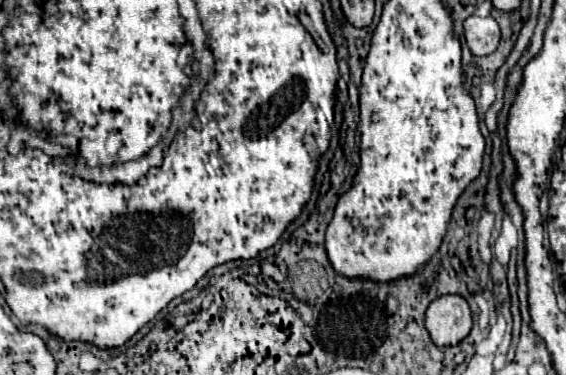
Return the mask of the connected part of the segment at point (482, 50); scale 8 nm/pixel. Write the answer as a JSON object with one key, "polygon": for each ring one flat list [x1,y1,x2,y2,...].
{"polygon":[[467,17,463,21,463,27,465,27,467,47,473,55,489,55,497,49,501,33,493,17,485,17,485,19]]}

